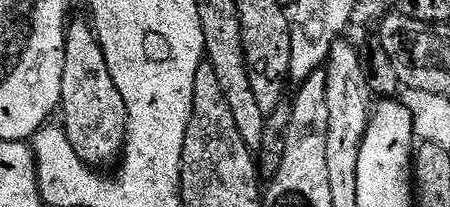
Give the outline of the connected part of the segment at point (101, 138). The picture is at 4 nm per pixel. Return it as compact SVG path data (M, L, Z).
M86 18L74 19L66 24L65 73L61 73L61 126L69 137L69 145L73 145L73 153L77 153L81 161L96 169L107 169L103 167L111 162L114 164L127 144L127 110L117 85L113 85L113 73L109 73L94 26Z

